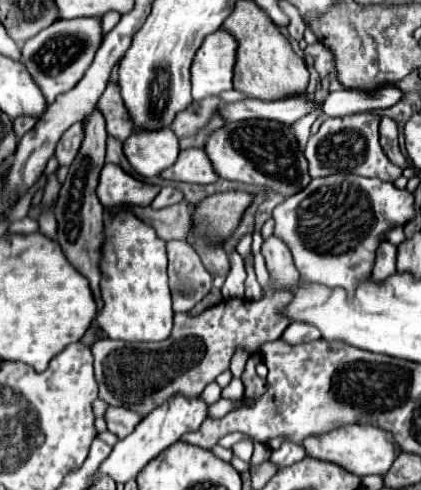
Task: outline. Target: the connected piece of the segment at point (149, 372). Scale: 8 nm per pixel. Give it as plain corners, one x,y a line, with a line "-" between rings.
226,299
198,317
176,313
172,335
162,343
96,341
92,345
92,355
100,399
108,405
128,407
140,415
148,415
150,409
158,407
158,403
164,403
178,391
184,395
200,395
208,383
230,369
230,361
238,349
254,355
264,343
282,337
290,321
274,315
274,303
278,303
278,299

